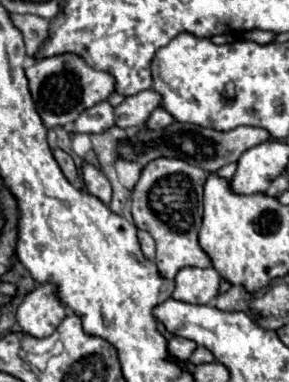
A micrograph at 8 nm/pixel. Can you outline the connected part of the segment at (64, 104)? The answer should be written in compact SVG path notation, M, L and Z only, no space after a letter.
M72 53L34 61L32 65L26 67L26 77L30 81L30 93L36 103L36 111L48 129L68 127L78 119L78 115L84 109L90 109L96 103L106 101L106 97L114 93L112 75L108 75L106 71L88 67L78 55L72 55Z

